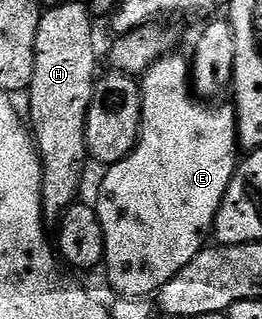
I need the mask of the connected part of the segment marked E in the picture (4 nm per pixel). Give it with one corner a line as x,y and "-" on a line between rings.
173,55
161,57
159,61
154,62
146,70
140,84
142,86
142,129
138,132
138,144
123,161
109,166
103,172
106,174
103,175
102,186
98,189
96,208
100,219
100,227
104,227
104,243
106,244
104,270
106,269
106,277
110,280
111,287
115,289
115,294
118,297
149,298
151,295
157,294
158,290
164,287
164,283
168,283
168,279
172,279
181,269
188,267
188,263
192,263
192,259
196,254
201,253
207,244
206,236
208,238
211,236
216,211
228,191
228,183
234,177
234,170
238,167
240,146
238,143
237,112
229,104
203,103
192,96
190,61
187,58
173,57

